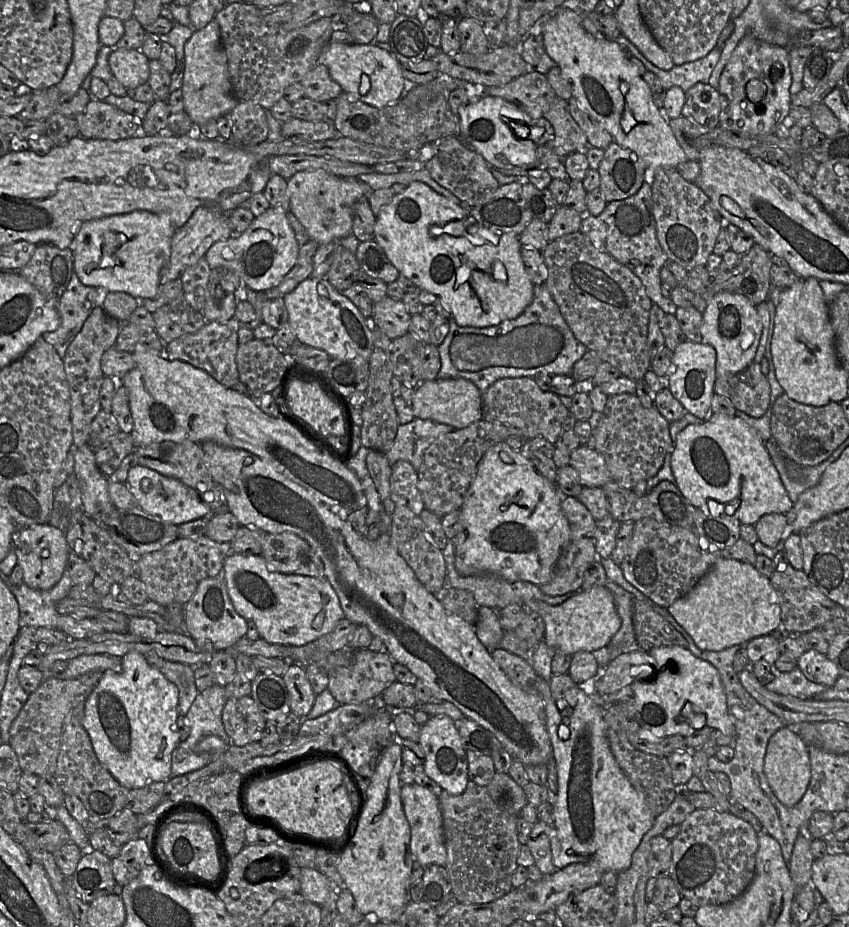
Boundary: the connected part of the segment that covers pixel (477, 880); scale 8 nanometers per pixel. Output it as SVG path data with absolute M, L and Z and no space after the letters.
M471 780L462 794L453 796L442 789L438 799L446 846L446 877L458 903L490 903L510 892L520 849L518 816L500 808L485 786Z

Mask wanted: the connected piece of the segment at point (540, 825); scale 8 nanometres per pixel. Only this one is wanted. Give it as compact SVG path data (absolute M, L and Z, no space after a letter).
M538 820L533 824L526 842L534 857L535 865L544 876L548 876L557 870L552 861L550 845L552 828L552 826Z

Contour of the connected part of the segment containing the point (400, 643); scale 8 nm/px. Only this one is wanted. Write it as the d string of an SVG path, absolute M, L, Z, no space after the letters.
M212 441L203 442L201 446L212 479L223 488L228 509L235 516L241 526L254 527L261 530L262 532L271 534L291 532L304 539L314 549L316 554L321 559L324 565L324 577L326 577L335 590L339 598L341 608L344 612L344 616L347 620L358 626L367 627L374 638L378 638L382 642L383 649L389 654L395 663L406 666L431 690L433 697L453 703L466 718L475 721L483 728L490 731L501 743L503 749L508 752L514 760L520 761L525 766L546 764L548 762L548 760L552 757L552 745L546 728L545 703L542 697L539 694L526 693L512 683L512 681L492 658L491 651L488 650L478 639L475 632L475 625L467 623L461 617L446 610L440 601L435 597L435 595L430 593L417 579L414 571L408 565L406 560L399 554L396 547L392 545L390 528L392 524L392 514L396 505L391 499L392 468L384 452L370 449L366 457L366 466L368 468L370 477L367 475L361 480L362 489L367 499L367 505L378 513L378 526L381 532L377 539L368 540L365 536L355 531L347 520L341 519L336 513L334 513L330 509L330 506L317 499L306 488L288 479L286 476L278 472L270 463L264 461L256 455L246 450L224 447Z

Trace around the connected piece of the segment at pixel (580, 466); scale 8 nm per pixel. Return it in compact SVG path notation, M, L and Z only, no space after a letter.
M586 445L572 452L569 465L578 472L583 487L602 487L611 481L604 456Z

